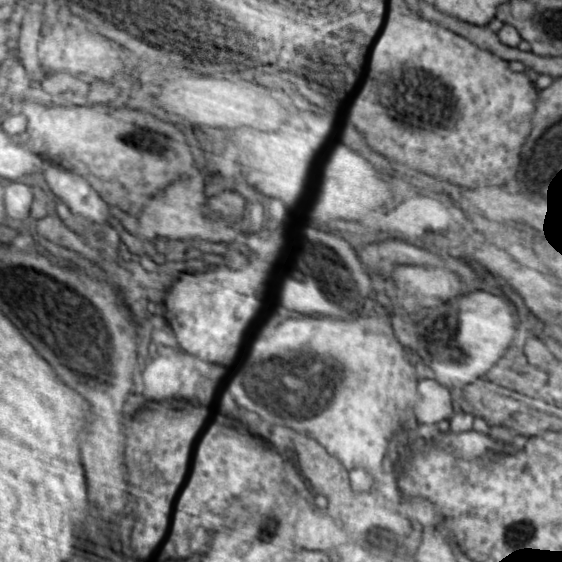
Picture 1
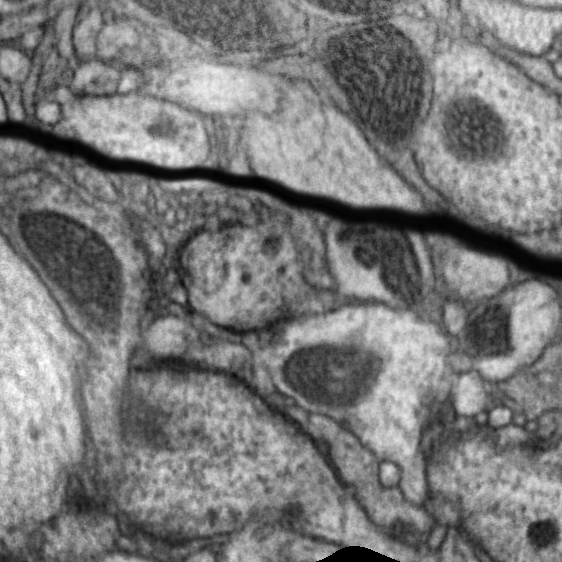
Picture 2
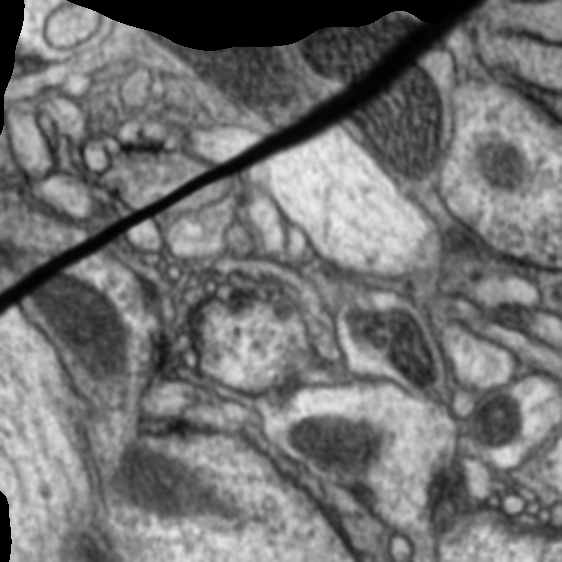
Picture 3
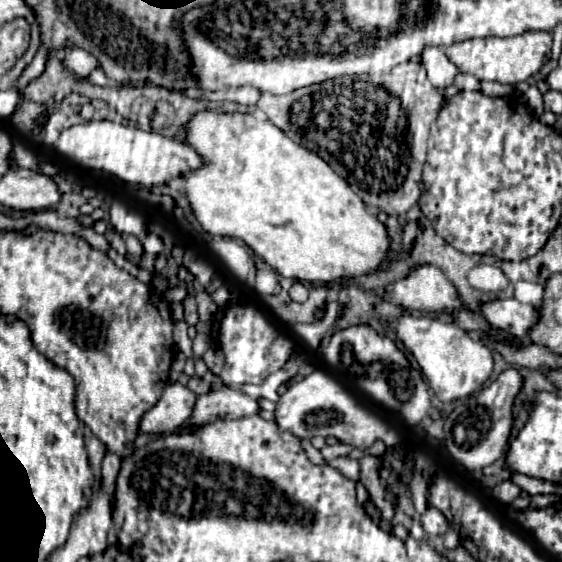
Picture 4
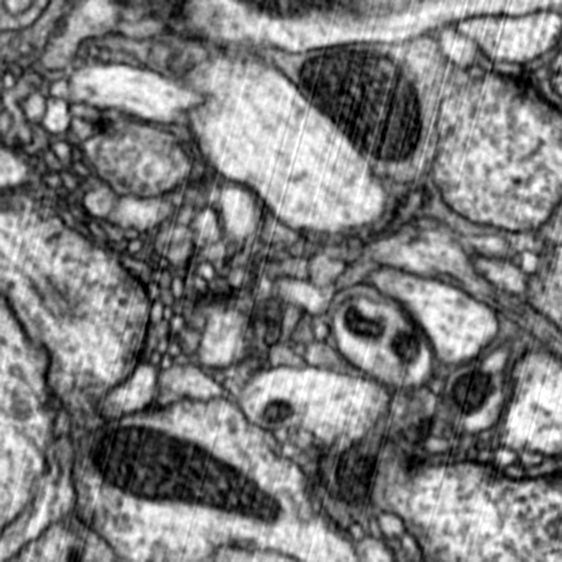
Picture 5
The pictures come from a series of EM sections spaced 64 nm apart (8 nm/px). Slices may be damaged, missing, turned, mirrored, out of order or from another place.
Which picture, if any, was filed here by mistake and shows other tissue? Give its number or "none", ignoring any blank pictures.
none

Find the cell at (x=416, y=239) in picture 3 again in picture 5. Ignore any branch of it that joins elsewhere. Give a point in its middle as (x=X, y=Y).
(x=256, y=129)

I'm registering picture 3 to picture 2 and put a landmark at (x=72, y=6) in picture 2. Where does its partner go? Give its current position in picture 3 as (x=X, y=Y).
(x=119, y=60)

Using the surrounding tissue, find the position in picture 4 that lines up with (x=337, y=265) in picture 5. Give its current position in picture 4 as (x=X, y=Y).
(x=332, y=307)

